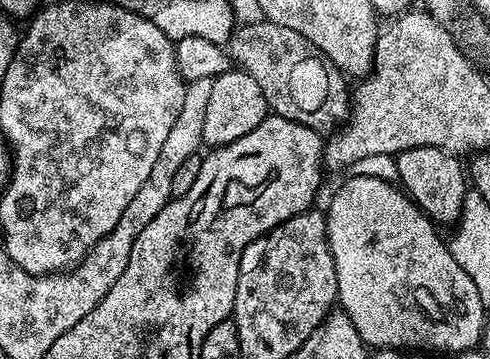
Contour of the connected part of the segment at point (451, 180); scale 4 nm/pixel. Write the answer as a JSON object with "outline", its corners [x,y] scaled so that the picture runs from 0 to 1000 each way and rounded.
{"outline":[[[835,412],[804,432],[810,507],[833,552],[857,574],[871,604],[890,624],[937,616],[945,588],[945,560],[957,538],[957,496],[931,432],[900,412]]]}

